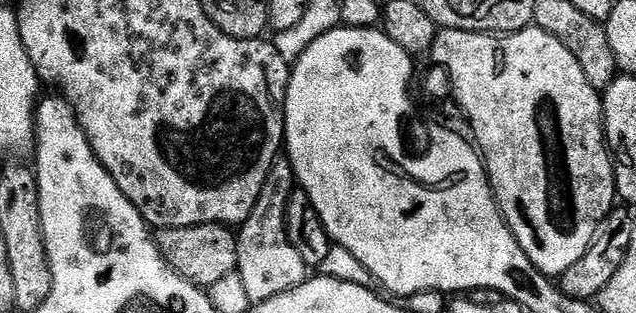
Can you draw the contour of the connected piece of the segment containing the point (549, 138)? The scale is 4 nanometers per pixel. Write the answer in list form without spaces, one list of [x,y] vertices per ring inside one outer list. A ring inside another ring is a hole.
[[[526,28],[515,34],[498,36],[496,34],[473,34],[470,30],[442,29],[437,35],[431,51],[434,63],[441,63],[452,73],[453,82],[457,82],[457,94],[461,94],[461,102],[465,110],[469,110],[473,126],[477,126],[477,135],[481,137],[481,146],[485,146],[485,154],[489,154],[489,170],[493,170],[493,186],[497,186],[497,194],[501,194],[499,209],[505,218],[505,223],[511,228],[515,240],[527,252],[531,264],[536,270],[546,276],[559,276],[587,252],[595,232],[602,222],[615,208],[617,197],[617,181],[613,175],[613,160],[605,141],[605,124],[603,121],[603,98],[591,84],[587,84],[587,76],[583,76],[583,68],[579,68],[579,60],[555,40],[547,32],[536,28]]]

